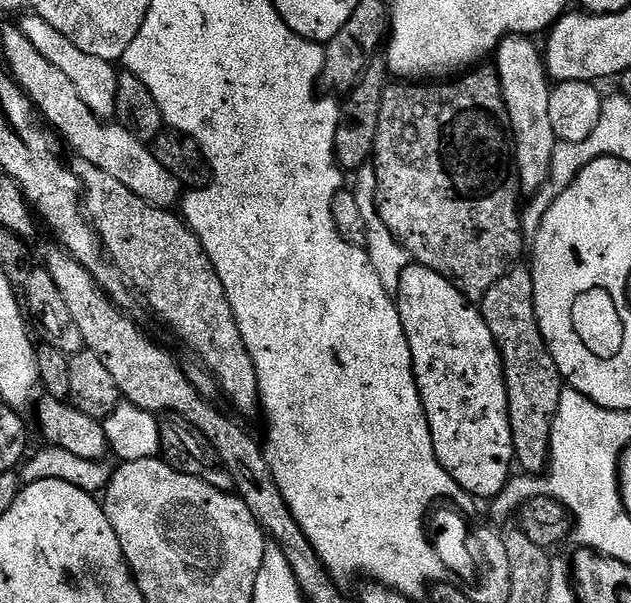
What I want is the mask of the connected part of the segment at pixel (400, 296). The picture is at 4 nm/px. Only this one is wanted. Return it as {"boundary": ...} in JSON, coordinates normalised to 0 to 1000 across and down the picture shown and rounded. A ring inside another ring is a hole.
{"boundary":[[[650,439],[642,448],[626,484],[626,501],[651,572],[655,615],[661,622],[667,670],[683,711],[689,758],[707,784],[751,829],[778,831],[807,803],[816,781],[800,614],[778,546],[772,546],[761,514],[743,504],[748,501],[737,484],[696,453],[666,439]]]}

